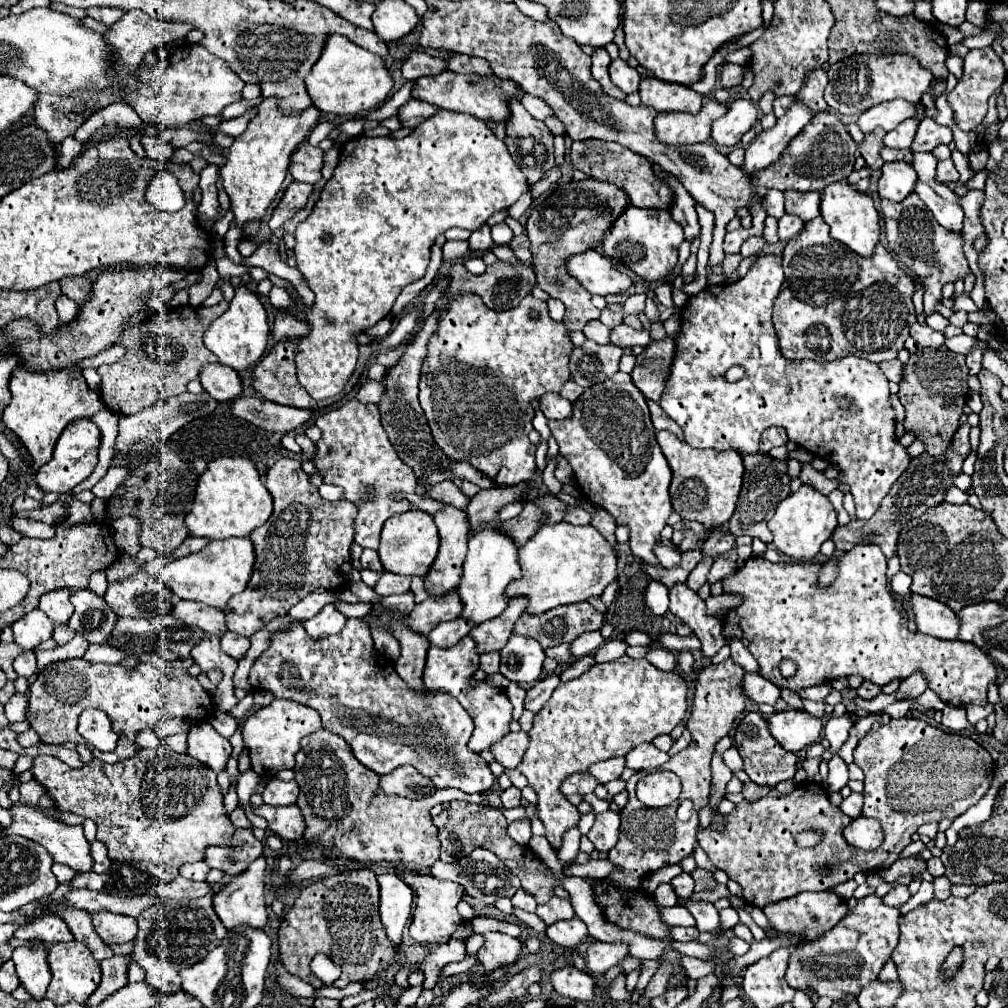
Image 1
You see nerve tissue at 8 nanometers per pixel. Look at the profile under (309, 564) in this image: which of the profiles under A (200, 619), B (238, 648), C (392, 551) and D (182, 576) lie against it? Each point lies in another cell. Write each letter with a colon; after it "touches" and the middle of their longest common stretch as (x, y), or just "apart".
A: touches (225, 619)
B: touches (238, 634)
C: apart
D: touches (250, 572)

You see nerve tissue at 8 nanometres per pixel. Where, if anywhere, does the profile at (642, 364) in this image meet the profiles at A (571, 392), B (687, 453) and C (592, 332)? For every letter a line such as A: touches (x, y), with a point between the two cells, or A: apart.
A: apart
B: apart
C: apart

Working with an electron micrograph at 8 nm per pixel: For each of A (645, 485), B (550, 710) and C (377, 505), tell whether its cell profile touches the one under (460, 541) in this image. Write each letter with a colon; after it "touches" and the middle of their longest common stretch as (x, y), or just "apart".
A: apart
B: apart
C: apart

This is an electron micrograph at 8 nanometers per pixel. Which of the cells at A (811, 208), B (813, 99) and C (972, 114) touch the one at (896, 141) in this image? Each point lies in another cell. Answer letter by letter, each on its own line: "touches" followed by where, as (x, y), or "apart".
A: apart
B: apart
C: apart

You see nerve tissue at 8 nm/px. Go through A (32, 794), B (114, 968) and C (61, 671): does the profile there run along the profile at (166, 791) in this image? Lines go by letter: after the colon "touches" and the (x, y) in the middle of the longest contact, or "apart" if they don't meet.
A: touches (40, 784)
B: apart
C: touches (116, 761)

